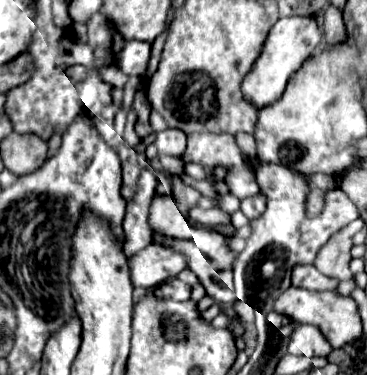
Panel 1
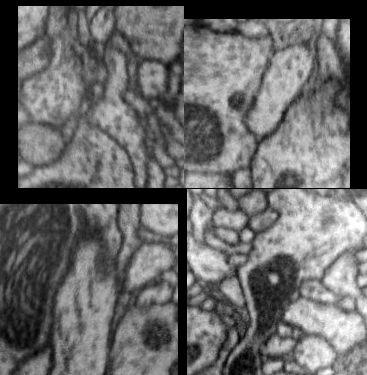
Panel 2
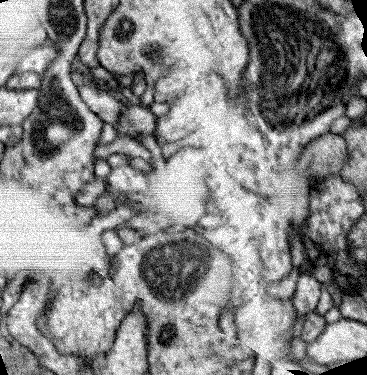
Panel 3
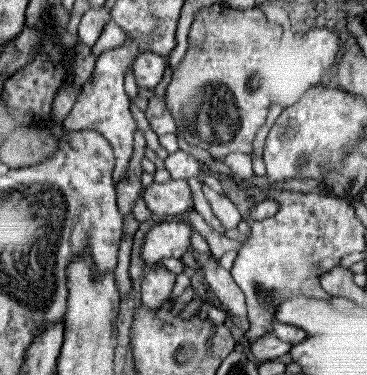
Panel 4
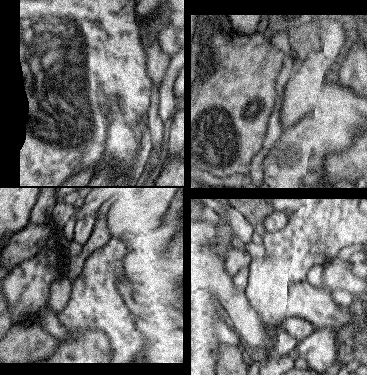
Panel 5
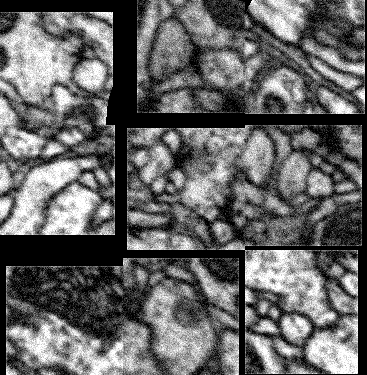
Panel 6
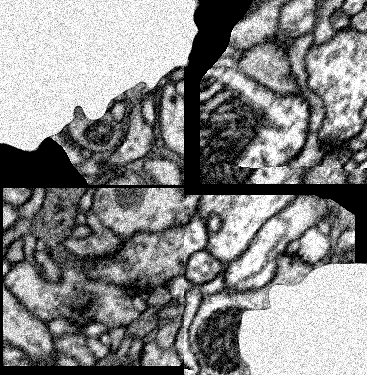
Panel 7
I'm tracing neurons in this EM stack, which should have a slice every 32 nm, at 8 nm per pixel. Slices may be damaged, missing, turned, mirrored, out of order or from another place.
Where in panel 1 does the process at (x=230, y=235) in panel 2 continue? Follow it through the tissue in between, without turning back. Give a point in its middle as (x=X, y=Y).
(x=215, y=216)

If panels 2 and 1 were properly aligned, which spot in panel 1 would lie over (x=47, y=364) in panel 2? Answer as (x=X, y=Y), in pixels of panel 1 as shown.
(x=77, y=340)

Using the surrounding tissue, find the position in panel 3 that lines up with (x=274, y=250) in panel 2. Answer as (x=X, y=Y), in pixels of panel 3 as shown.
(x=65, y=162)

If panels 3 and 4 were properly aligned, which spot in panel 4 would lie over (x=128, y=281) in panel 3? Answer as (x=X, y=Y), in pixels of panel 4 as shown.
(x=252, y=116)

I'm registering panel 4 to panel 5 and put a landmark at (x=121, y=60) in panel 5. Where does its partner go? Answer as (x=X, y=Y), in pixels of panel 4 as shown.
(x=95, y=226)

